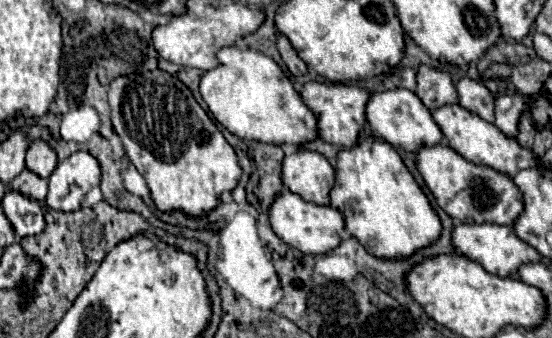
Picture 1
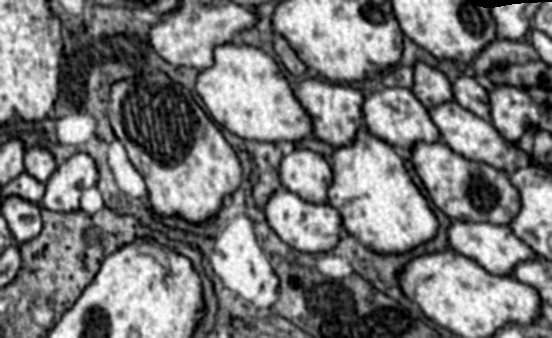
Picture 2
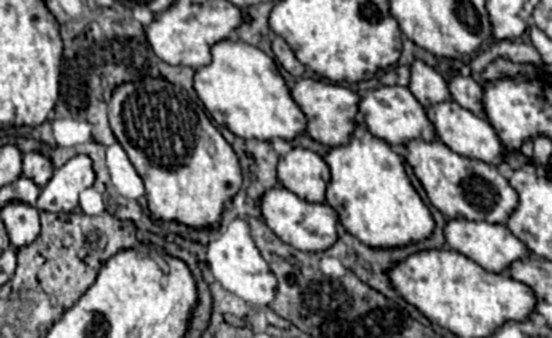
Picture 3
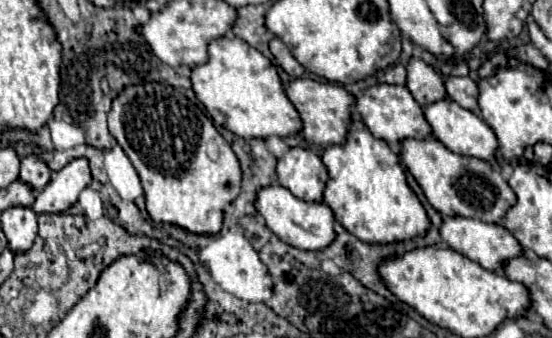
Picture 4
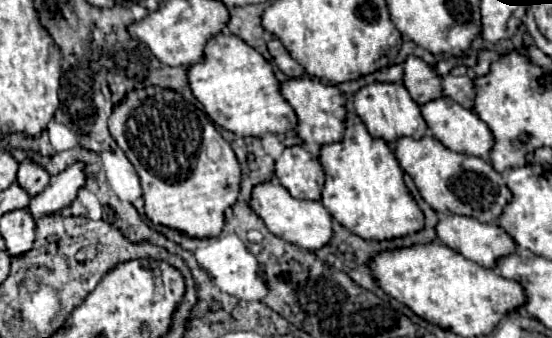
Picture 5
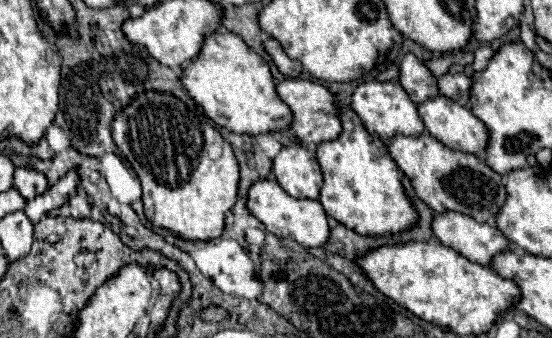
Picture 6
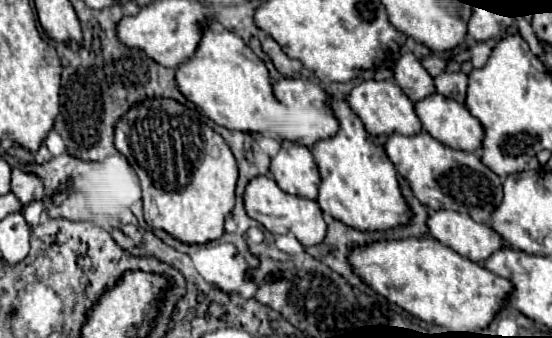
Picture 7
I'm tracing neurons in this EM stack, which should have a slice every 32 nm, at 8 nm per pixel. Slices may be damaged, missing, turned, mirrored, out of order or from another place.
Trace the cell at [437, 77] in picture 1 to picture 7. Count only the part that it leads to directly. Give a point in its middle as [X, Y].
[410, 75]

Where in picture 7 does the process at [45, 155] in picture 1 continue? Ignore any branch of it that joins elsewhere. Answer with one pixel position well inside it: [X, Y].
[27, 188]

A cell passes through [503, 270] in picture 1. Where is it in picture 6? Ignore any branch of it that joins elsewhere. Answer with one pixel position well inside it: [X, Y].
[477, 242]

